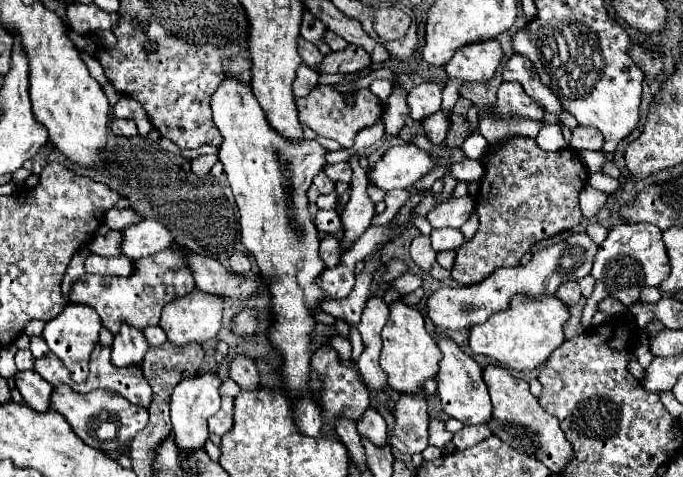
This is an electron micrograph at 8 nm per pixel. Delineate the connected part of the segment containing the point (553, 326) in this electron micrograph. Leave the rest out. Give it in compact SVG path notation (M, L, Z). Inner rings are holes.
M515 296L507 312L499 312L487 322L469 330L469 348L473 354L483 354L497 360L507 370L533 372L535 368L545 364L545 360L555 348L563 344L563 324L567 322L567 318L567 306L553 296L545 296L541 302L523 300L523 296Z

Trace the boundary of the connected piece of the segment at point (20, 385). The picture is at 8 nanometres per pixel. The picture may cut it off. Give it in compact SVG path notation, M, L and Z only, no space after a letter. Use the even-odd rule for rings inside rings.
M35 370L27 372L15 372L15 388L21 392L27 406L45 412L49 410L49 398L53 392L53 386L47 384Z

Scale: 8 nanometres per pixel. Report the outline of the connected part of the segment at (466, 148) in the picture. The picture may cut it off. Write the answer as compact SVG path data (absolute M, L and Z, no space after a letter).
M471 134L471 136L467 136L467 138L463 140L461 150L463 150L463 154L465 154L467 158L479 160L479 158L487 152L487 142L485 142L485 138L483 138L481 134Z

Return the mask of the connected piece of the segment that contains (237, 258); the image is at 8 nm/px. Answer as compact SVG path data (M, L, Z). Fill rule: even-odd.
M233 254L231 256L231 270L237 274L245 274L251 270L251 258L247 254Z

